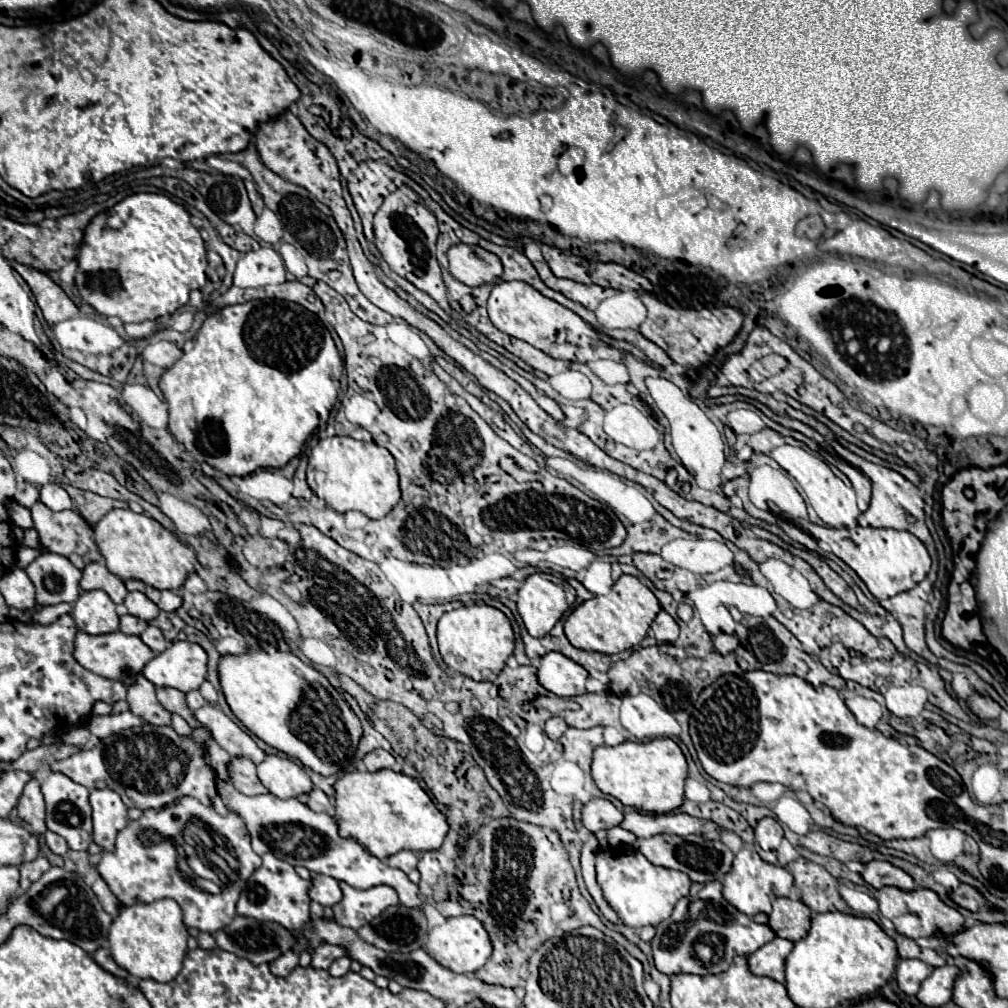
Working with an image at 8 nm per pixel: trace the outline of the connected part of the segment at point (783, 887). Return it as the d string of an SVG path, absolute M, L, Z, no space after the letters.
M743 848L735 854L733 870L723 880L723 898L747 916L755 916L759 913L769 914L771 900L779 898L779 896L789 896L791 886L793 886L793 876L785 868L767 864L759 858L757 852Z

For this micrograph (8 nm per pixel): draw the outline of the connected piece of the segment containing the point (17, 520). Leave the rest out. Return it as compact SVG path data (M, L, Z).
M9 500L9 502L7 502L7 512L9 512L9 518L11 518L11 522L13 522L15 526L19 526L19 528L23 528L23 530L25 530L25 528L33 528L33 520L31 520L29 508L17 504L15 500Z

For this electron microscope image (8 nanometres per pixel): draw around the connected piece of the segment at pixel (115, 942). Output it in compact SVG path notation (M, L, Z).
M171 898L157 902L135 902L121 906L109 928L109 946L113 960L123 966L135 978L153 978L157 982L171 982L179 970L187 952L187 928L183 924L181 908Z

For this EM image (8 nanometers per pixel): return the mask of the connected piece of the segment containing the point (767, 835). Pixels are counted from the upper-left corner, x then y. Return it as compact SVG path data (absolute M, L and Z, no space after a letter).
M763 818L757 826L755 826L755 840L763 850L775 850L779 848L781 840L783 840L783 828L777 820L773 818Z

